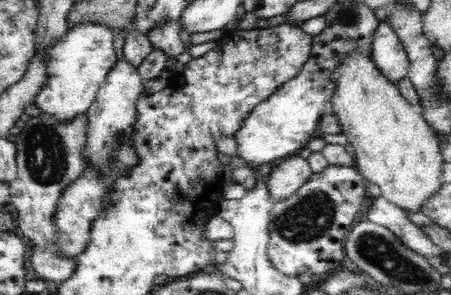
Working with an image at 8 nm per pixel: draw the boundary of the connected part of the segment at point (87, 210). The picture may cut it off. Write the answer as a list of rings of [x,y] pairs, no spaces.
[[[127,58],[118,59],[86,113],[89,120],[87,143],[83,145],[80,158],[83,160],[83,173],[63,189],[55,209],[55,248],[59,248],[59,251],[55,251],[55,256],[76,258],[87,247],[91,224],[103,211],[108,185],[139,161],[134,150],[133,137],[137,96],[143,90],[143,81],[137,68]]]

